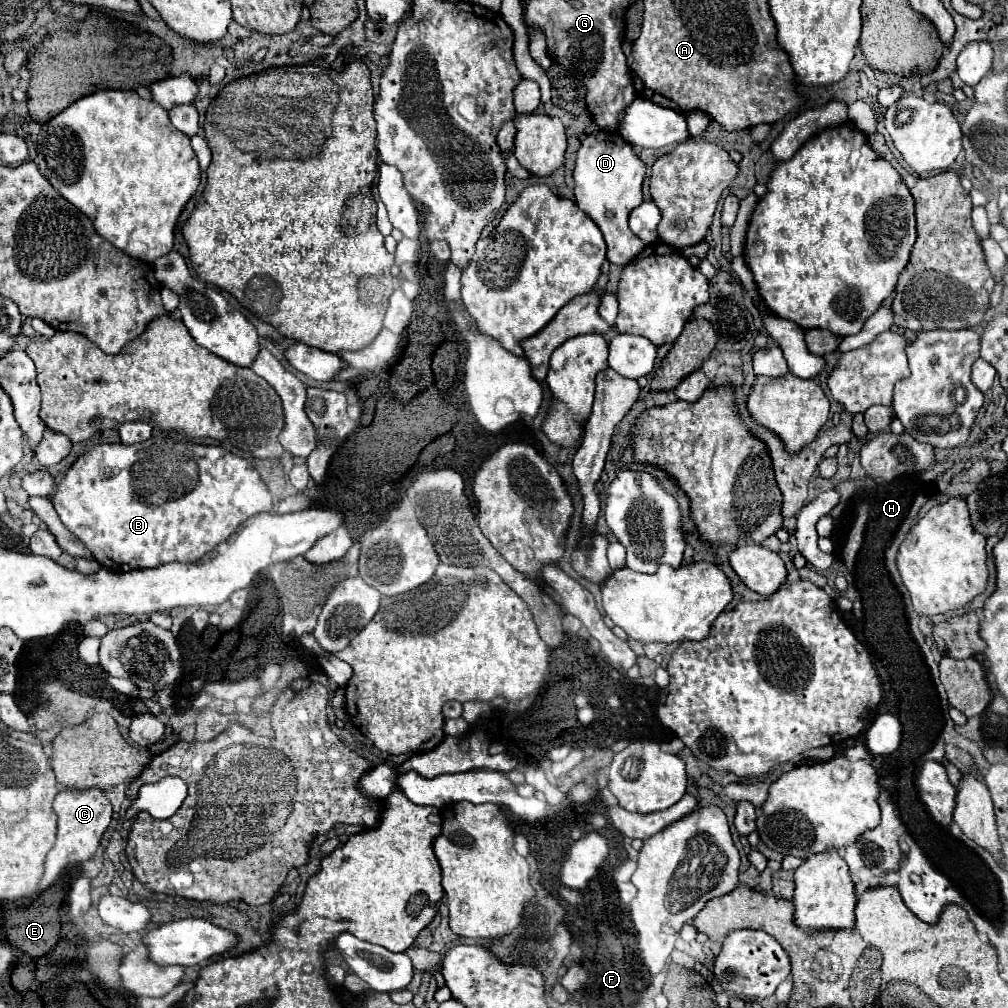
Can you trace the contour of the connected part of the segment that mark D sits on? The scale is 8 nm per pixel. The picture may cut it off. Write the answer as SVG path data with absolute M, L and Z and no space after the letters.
M596 130L582 140L578 160L574 168L574 198L576 206L590 216L602 230L608 244L608 260L612 264L628 264L646 244L638 240L628 228L628 212L642 204L642 182L646 176L646 164L634 154L632 146L622 140L618 132Z

